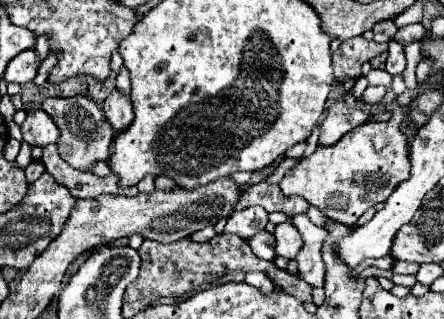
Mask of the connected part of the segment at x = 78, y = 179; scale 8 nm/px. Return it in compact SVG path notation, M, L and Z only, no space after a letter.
M46 145L44 147L44 155L42 155L42 163L46 167L46 171L64 187L68 187L72 191L72 195L76 195L78 199L96 199L98 195L110 193L110 195L136 195L138 189L134 185L130 187L122 187L118 181L118 175L110 173L108 177L98 177L94 173L88 171L78 171L74 167L70 167L60 155L56 145Z

